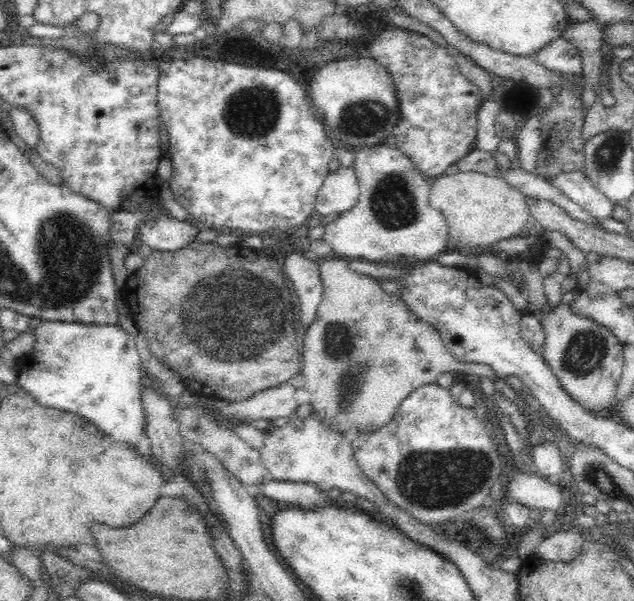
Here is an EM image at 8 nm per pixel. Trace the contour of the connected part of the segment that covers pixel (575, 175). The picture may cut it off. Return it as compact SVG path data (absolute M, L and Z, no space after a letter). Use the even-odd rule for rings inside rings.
M571 170L571 172L559 172L553 178L545 178L551 187L555 187L582 206L589 215L597 218L610 218L613 212L613 201L601 194L583 170Z

